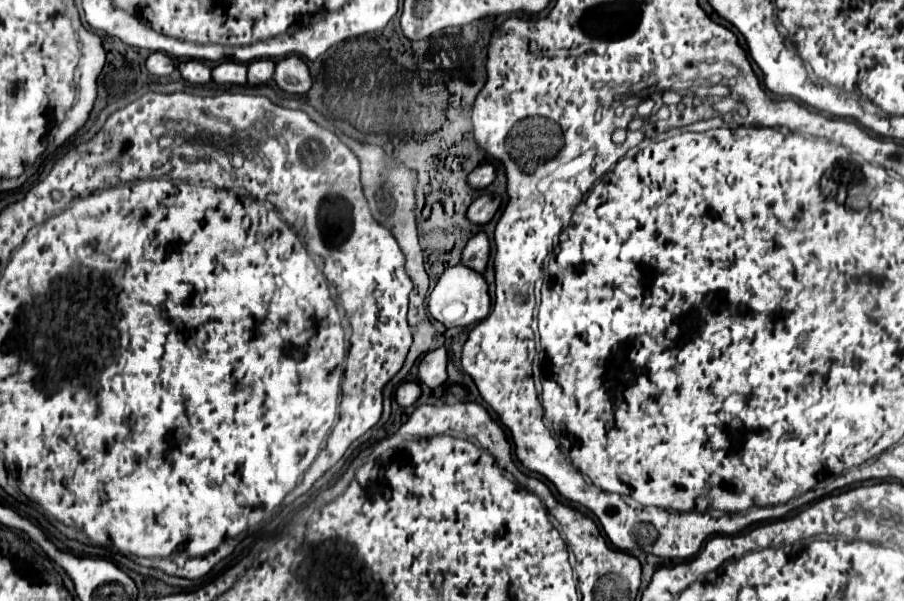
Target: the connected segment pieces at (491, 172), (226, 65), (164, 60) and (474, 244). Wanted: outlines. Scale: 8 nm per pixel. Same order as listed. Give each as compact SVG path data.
M481 164L469 174L469 184L473 188L487 188L495 180L497 168L493 164Z
M223 62L213 68L211 78L217 84L245 84L247 82L247 66L241 62Z
M163 52L149 54L145 66L147 66L149 74L153 74L153 76L169 76L175 70L173 60L167 54L163 54Z
M479 232L467 242L467 246L463 250L463 264L473 268L475 272L483 272L489 262L489 254L491 254L489 238L485 232Z

